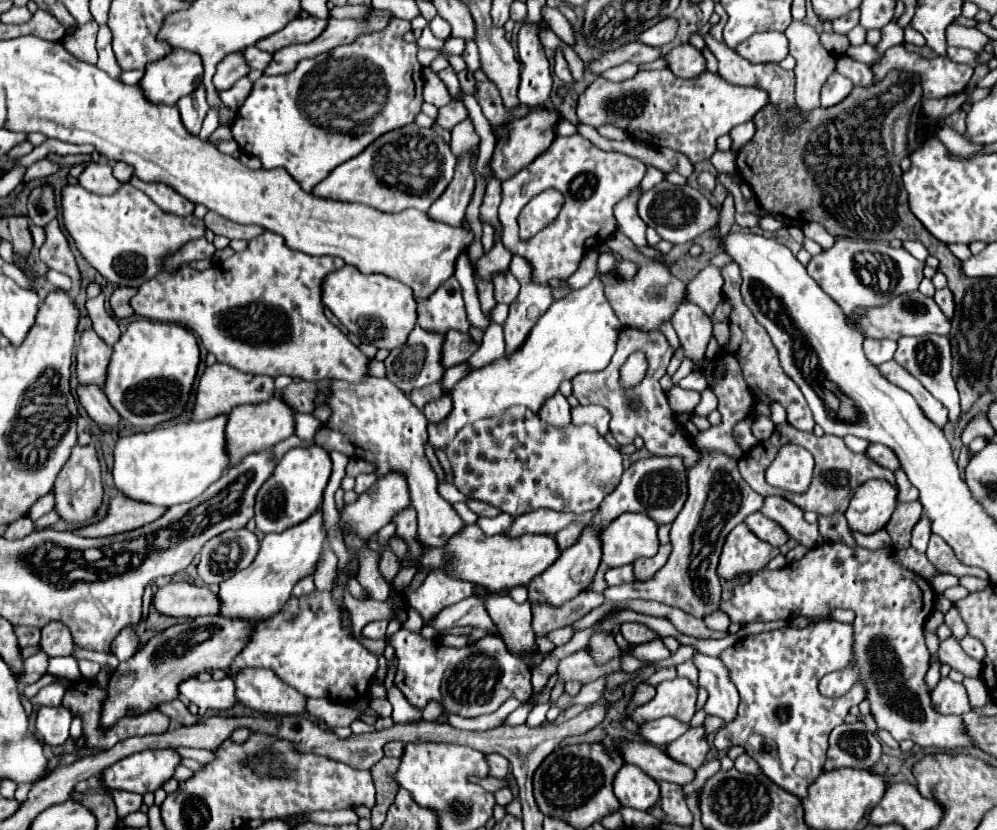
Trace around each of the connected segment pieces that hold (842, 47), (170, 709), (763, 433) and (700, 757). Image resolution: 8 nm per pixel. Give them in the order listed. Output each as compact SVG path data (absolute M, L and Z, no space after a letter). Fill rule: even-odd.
M822 32L820 35L821 44L829 51L838 56L843 55L848 49L850 42L847 36L839 35L837 33L826 33Z
M175 699L175 701L171 701L171 703L161 705L159 711L165 713L167 717L171 717L173 721L181 723L181 725L197 725L199 721L203 721L203 717L199 717L199 715L191 715L189 709L187 709L187 705L185 705L181 699Z
M757 416L753 420L752 433L758 441L768 439L775 429L775 424L769 417Z
M691 727L683 737L665 747L665 753L669 757L675 757L675 761L681 761L681 765L691 765L691 769L695 771L707 759L707 751L709 743L703 737L703 727Z

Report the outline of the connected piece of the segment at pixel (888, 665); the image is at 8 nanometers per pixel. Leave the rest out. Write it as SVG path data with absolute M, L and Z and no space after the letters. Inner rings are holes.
M823 543L783 569L763 569L749 581L735 585L733 595L719 601L719 611L727 613L733 623L791 621L799 615L811 619L811 623L821 623L831 619L833 609L855 611L853 651L859 667L821 677L821 695L843 697L855 679L863 677L871 697L871 715L879 729L887 729L895 741L911 739L923 749L933 747L941 751L975 747L975 741L963 733L961 717L939 715L931 709L929 693L923 683L929 669L923 623L933 611L933 603L933 587L923 581L923 577L897 565L893 549L869 551L863 547L851 549L841 543ZM835 559L841 559L841 565L835 565Z

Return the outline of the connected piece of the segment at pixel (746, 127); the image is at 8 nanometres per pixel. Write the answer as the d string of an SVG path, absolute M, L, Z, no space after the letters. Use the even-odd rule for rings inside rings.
M747 121L747 123L743 123L743 125L737 125L729 135L731 135L731 139L733 139L733 145L731 145L731 151L733 153L737 153L739 149L741 149L741 145L743 143L747 143L751 137L753 137L753 129L755 125L751 123L751 121Z

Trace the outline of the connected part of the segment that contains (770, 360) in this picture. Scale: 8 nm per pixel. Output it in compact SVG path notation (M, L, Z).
M733 261L723 265L721 267L721 277L725 281L723 283L723 297L731 305L731 315L729 315L731 339L729 339L727 345L721 347L721 355L719 355L719 363L725 367L725 375L719 375L717 381L711 385L713 393L719 399L717 411L721 413L721 425L709 427L707 431L699 433L695 437L695 445L699 447L701 453L723 453L723 455L739 459L743 455L743 451L741 451L741 447L737 445L737 441L733 437L733 427L735 427L735 423L739 423L743 417L749 415L749 409L755 403L755 395L763 393L773 403L781 403L785 407L785 411L787 411L787 423L793 425L799 431L813 431L815 421L813 421L811 409L809 409L801 389L781 369L777 349L771 343L769 335L755 321L753 313L747 309L747 305L741 299L741 293L739 293L739 285L741 285L739 267Z

